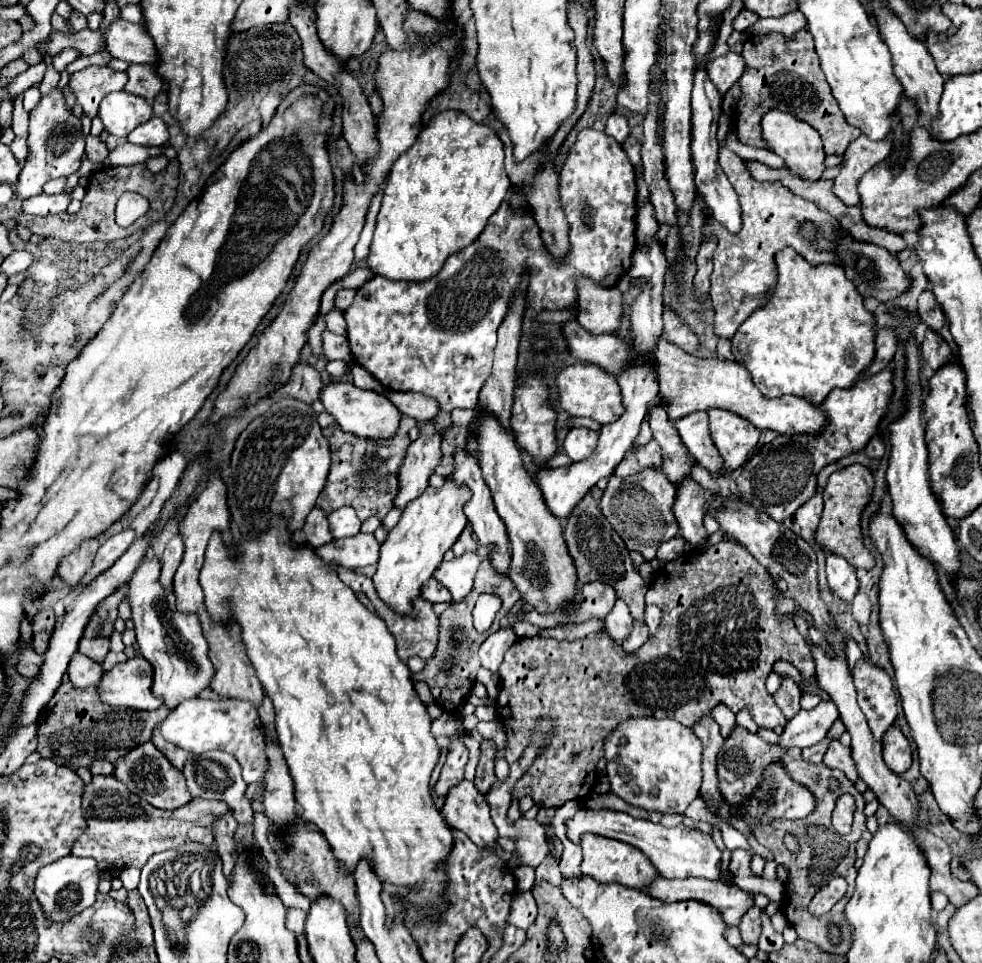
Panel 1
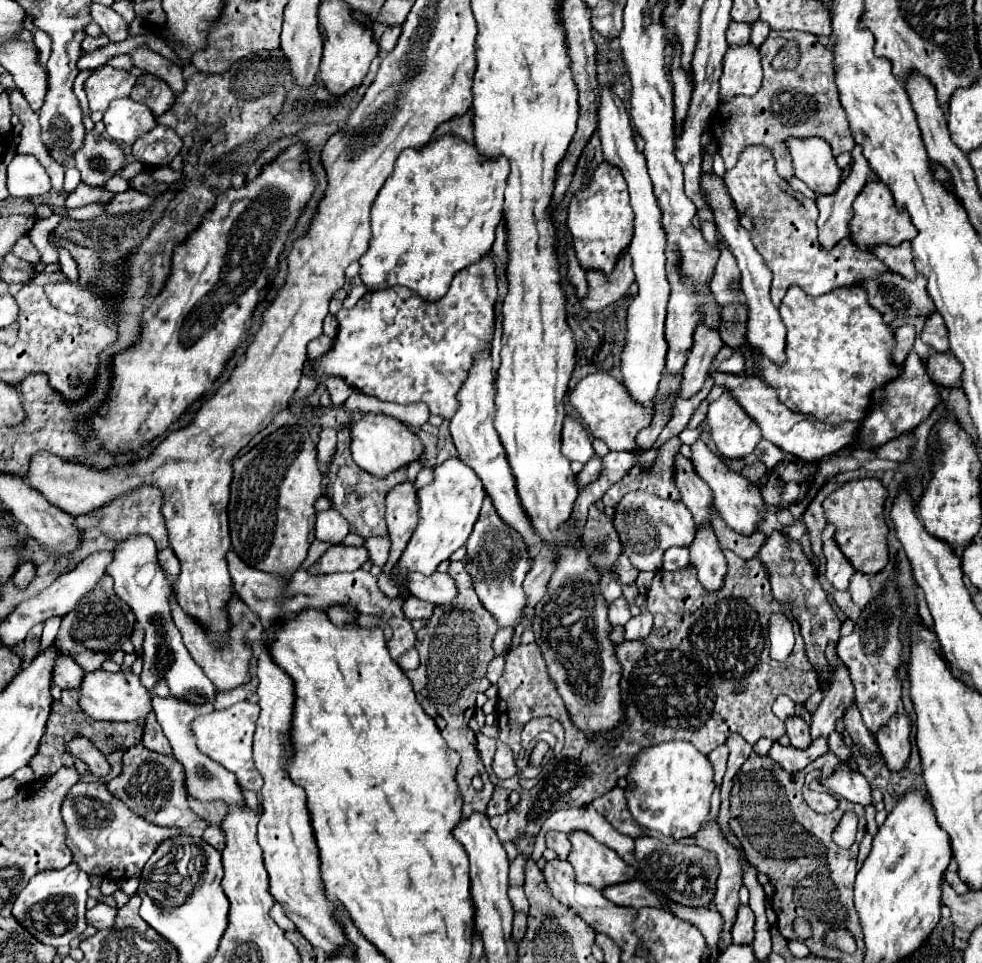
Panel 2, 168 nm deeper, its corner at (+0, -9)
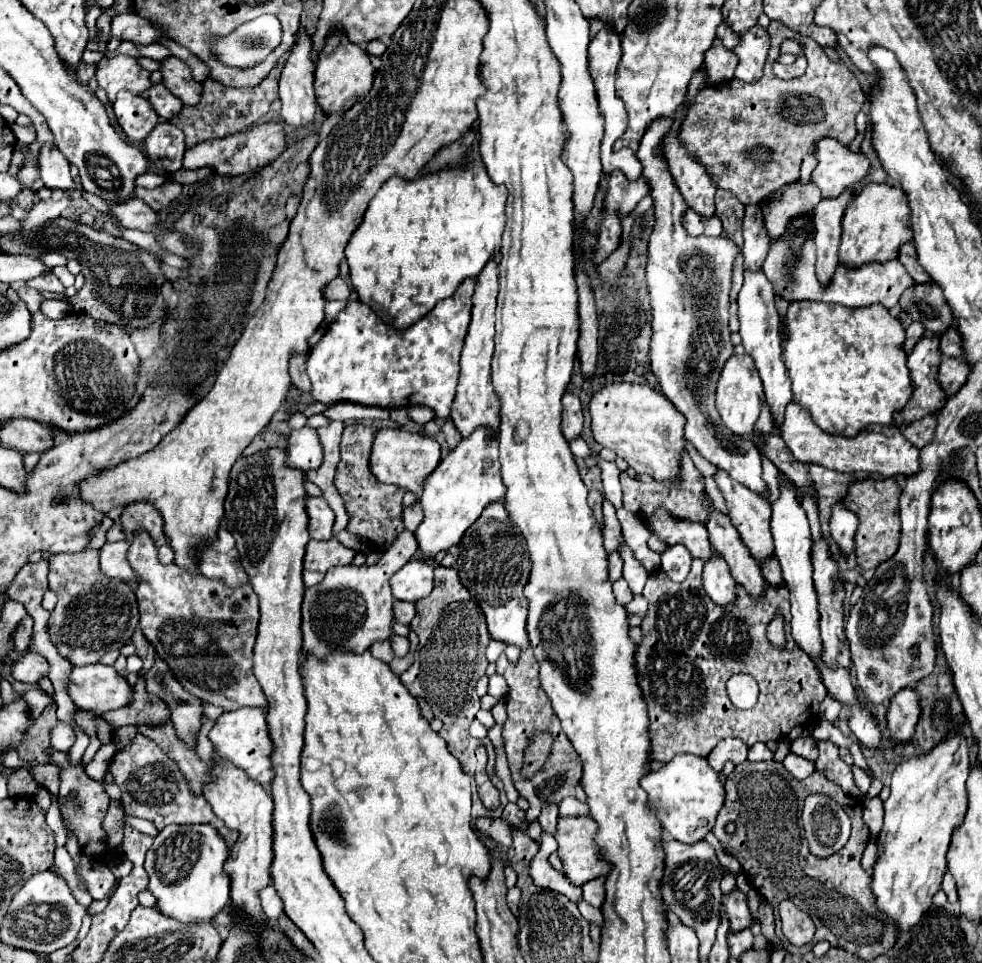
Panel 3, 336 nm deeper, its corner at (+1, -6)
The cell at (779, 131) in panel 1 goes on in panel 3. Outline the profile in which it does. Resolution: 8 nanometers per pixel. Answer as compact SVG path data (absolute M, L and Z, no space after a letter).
M821 138L815 142L813 156L817 158L817 166L811 172L811 182L821 190L823 198L837 198L845 188L853 188L869 168L869 160L863 154L855 154L845 146L839 146L839 142L833 138Z

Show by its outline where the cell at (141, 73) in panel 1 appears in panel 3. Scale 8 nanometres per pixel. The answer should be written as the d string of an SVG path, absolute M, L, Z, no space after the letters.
M163 84L151 86L151 88L145 90L141 96L151 102L151 106L155 108L155 112L157 112L163 120L171 120L171 118L183 108L183 104L179 102L179 98L175 98Z

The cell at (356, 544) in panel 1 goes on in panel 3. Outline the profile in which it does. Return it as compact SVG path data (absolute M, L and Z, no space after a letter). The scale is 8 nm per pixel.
M331 538L327 542L311 540L307 544L307 554L305 554L305 566L303 566L303 580L305 586L311 588L323 580L327 570L335 566L345 566L351 564L355 558L355 550L343 546L337 538Z

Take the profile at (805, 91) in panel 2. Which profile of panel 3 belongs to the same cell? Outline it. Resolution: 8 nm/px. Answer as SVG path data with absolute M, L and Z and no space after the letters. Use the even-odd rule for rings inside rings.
M771 20L767 32L771 38L771 50L761 80L745 84L733 78L707 86L691 106L681 130L685 146L695 152L713 182L733 192L743 204L759 204L765 196L777 192L785 184L797 182L801 160L805 154L811 154L811 146L817 138L829 136L847 146L857 136L855 116L865 102L857 76L845 62L831 60L813 38L797 34L777 20ZM785 38L799 40L809 58L807 72L793 80L781 80L771 70ZM755 144L773 150L773 160L767 166L749 164L749 160L745 160L745 150Z

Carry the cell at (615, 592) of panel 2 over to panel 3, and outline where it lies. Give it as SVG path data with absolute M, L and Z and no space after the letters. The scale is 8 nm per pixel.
M613 552L609 556L609 578L611 578L611 582L617 582L621 578L621 570L623 570L623 560L619 558L617 552Z

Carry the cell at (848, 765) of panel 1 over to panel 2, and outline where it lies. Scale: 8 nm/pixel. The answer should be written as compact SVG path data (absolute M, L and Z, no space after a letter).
M842 763L832 777L824 781L824 785L836 793L842 795L844 799L858 803L858 805L874 805L872 795L870 795L870 785L864 779L862 773L856 773L850 769L848 763Z

